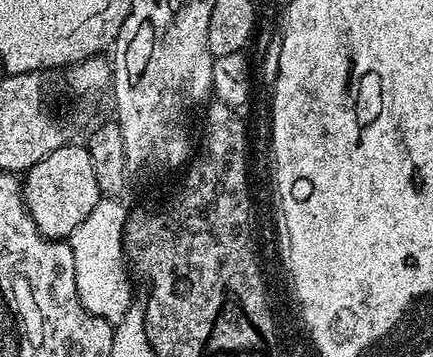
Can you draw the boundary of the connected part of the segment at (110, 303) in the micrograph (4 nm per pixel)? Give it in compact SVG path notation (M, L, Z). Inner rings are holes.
M117 199L101 200L95 211L91 211L91 215L87 215L67 239L75 255L75 283L83 307L91 311L91 315L114 323L120 321L135 301L133 289L129 286L131 273L125 260L127 209L121 203Z

